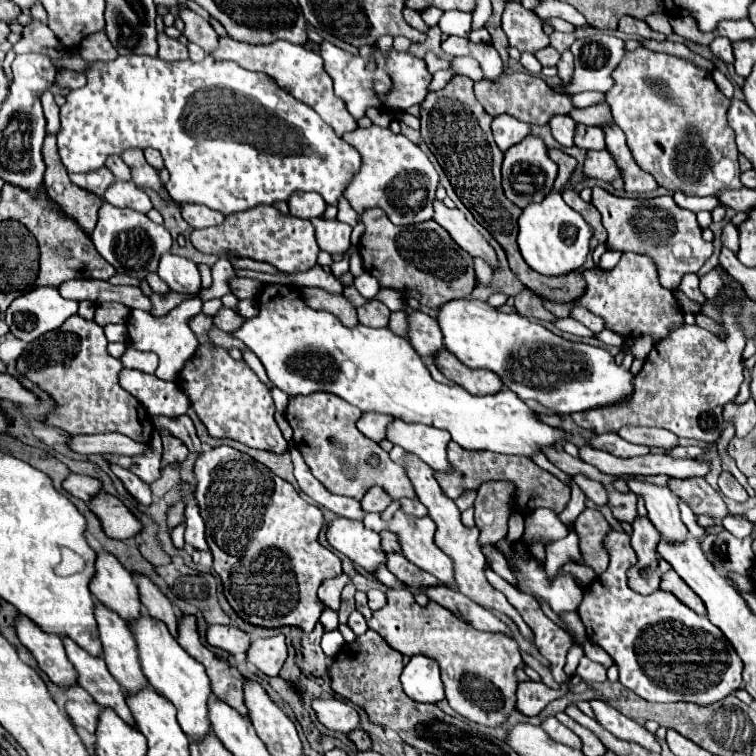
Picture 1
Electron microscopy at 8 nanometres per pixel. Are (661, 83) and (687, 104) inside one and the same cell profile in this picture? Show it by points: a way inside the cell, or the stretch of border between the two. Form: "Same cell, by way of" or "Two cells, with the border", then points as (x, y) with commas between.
Same cell, by way of (673, 97)

